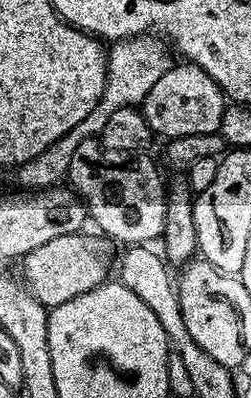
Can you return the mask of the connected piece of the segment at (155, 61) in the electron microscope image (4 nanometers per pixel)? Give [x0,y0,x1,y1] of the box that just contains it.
[16,34,174,190]

